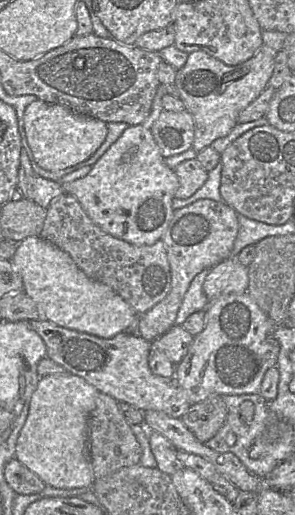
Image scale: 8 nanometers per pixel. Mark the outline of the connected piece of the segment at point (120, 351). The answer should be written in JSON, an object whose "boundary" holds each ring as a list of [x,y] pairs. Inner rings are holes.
{"boundary":[[[48,320],[27,322],[43,339],[47,356],[51,360],[118,402],[125,402],[143,412],[160,411],[174,418],[181,418],[191,406],[186,393],[175,378],[163,378],[152,373],[149,367],[151,343],[141,336],[121,332],[112,338],[104,339],[58,326]]]}

